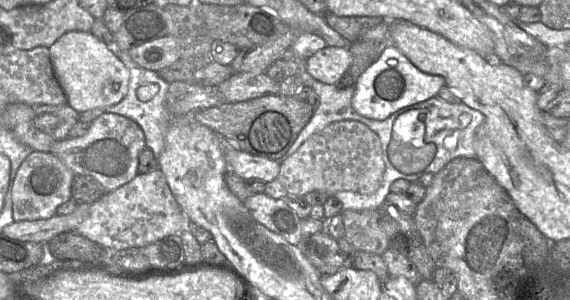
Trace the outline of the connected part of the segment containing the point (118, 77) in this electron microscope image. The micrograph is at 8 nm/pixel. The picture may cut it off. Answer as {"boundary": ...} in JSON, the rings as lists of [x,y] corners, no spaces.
{"boundary":[[[69,31],[49,47],[54,74],[68,105],[79,114],[119,103],[127,94],[130,72],[123,62],[91,32]]]}

